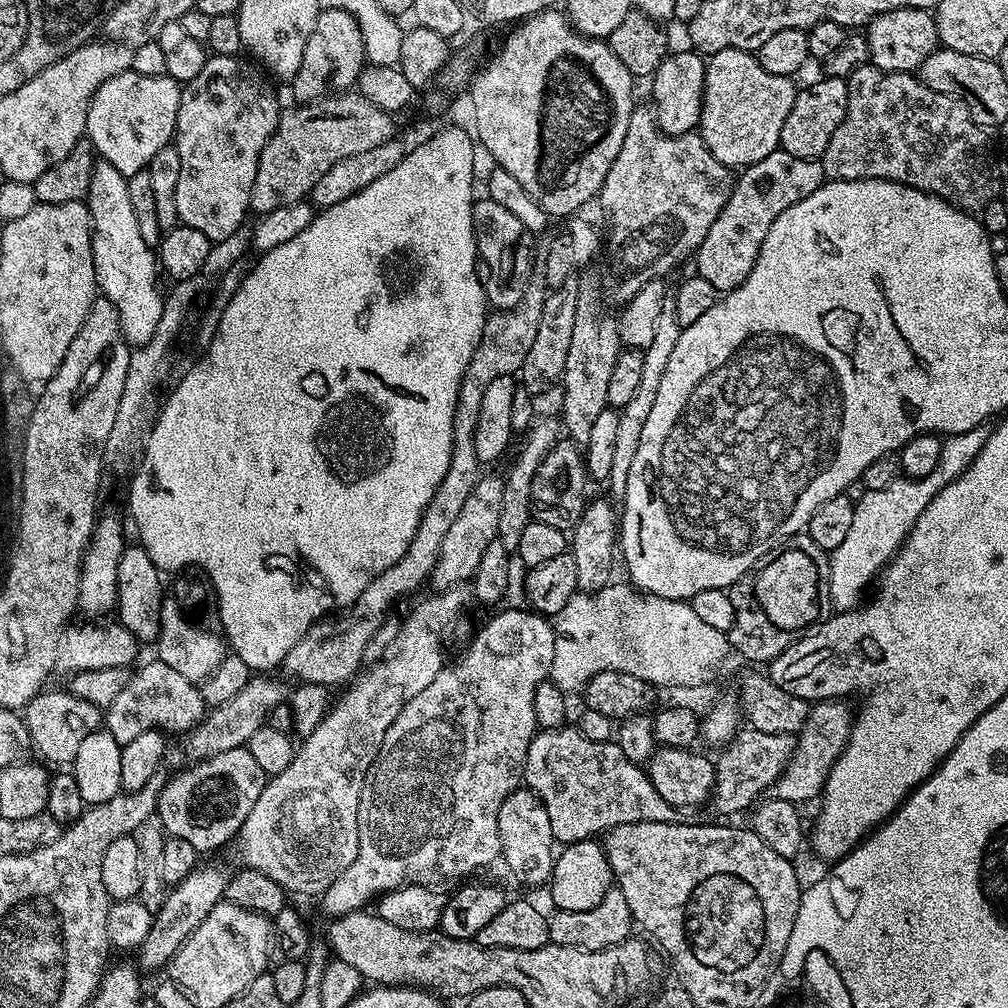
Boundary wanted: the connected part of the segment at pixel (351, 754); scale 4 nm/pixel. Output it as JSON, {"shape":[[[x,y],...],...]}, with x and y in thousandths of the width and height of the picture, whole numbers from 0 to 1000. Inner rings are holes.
{"shape":[[[463,578],[451,579],[449,583],[434,586],[433,591],[425,591],[417,595],[409,603],[409,608],[397,619],[397,627],[389,635],[389,641],[372,656],[370,663],[362,662],[340,684],[341,691],[326,701],[325,709],[312,724],[312,728],[301,731],[302,738],[293,743],[288,760],[280,764],[280,768],[269,771],[263,777],[260,788],[256,788],[256,796],[244,808],[244,815],[238,820],[238,849],[245,860],[254,861],[264,871],[272,871],[283,886],[313,885],[319,887],[329,878],[331,871],[355,851],[355,796],[359,792],[359,780],[367,760],[373,754],[375,744],[383,732],[383,724],[391,720],[391,712],[399,708],[403,696],[442,662],[440,655],[440,631],[448,627],[448,622],[460,611],[460,606],[470,595],[470,588]]]}

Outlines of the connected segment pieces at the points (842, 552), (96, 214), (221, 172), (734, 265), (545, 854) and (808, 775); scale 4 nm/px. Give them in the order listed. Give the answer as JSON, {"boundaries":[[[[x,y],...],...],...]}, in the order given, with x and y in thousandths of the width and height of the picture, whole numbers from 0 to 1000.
{"boundaries":[[[[975,424],[955,429],[949,433],[941,433],[935,442],[935,454],[931,454],[931,462],[919,474],[903,476],[894,474],[883,478],[879,486],[863,486],[849,498],[847,519],[839,530],[839,535],[823,550],[821,572],[823,573],[823,589],[825,603],[840,605],[854,598],[853,586],[864,580],[877,565],[877,561],[884,558],[889,547],[897,541],[902,526],[907,518],[923,502],[923,498],[946,474],[950,474],[959,466],[960,459],[974,446],[976,434]]],[[[96,158],[89,177],[86,196],[87,214],[91,217],[91,251],[95,269],[95,285],[117,307],[121,331],[128,342],[149,339],[161,314],[164,291],[159,291],[160,267],[152,243],[141,236],[133,207],[129,201],[127,176],[122,175],[109,161]]],[[[207,55],[200,70],[182,84],[179,93],[173,136],[177,157],[181,157],[175,193],[178,221],[200,228],[200,232],[211,240],[227,236],[247,213],[248,188],[256,173],[258,154],[272,133],[280,110],[273,89],[266,84],[267,76],[253,63],[250,63],[245,63],[238,56]]],[[[771,149],[760,153],[756,161],[743,163],[729,176],[726,191],[716,212],[708,216],[708,224],[704,224],[700,236],[696,236],[693,246],[690,247],[689,269],[696,276],[700,276],[700,280],[704,280],[704,284],[708,284],[711,291],[727,290],[736,280],[740,280],[744,268],[748,268],[752,248],[756,248],[756,240],[760,237],[760,232],[764,232],[764,224],[768,224],[768,216],[772,216],[776,208],[788,204],[788,200],[796,200],[796,196],[804,196],[804,192],[808,192],[808,188],[812,188],[817,182],[819,182],[817,165],[813,158],[788,157],[788,153]]],[[[523,781],[513,782],[504,789],[502,796],[498,796],[498,804],[494,804],[494,827],[498,857],[518,876],[543,878],[547,874],[554,838],[550,823],[546,823],[546,808],[542,808],[542,800]]],[[[836,693],[814,694],[807,697],[796,724],[790,730],[790,742],[782,753],[782,759],[764,783],[765,793],[779,794],[791,800],[798,800],[801,794],[809,795],[816,787],[817,777],[830,752],[837,747],[843,732],[847,713],[846,703],[840,702]]]]}

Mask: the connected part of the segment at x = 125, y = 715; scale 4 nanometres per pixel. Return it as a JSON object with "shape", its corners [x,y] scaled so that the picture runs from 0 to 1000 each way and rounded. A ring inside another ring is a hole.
{"shape":[[[151,653],[148,659],[140,661],[136,667],[132,666],[125,681],[117,685],[113,696],[102,703],[101,718],[120,739],[129,736],[132,730],[158,724],[164,728],[179,726],[186,728],[202,713],[204,699],[198,690],[195,680],[188,678],[177,665],[165,661],[157,653]]]}

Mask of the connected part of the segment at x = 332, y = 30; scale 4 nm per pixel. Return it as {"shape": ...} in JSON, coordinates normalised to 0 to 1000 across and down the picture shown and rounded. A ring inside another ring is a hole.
{"shape":[[[318,8],[315,22],[312,22],[312,30],[308,30],[304,51],[300,53],[300,65],[296,65],[296,73],[288,80],[290,95],[294,98],[291,100],[309,103],[312,99],[348,88],[362,65],[363,41],[351,14],[334,8]]]}

